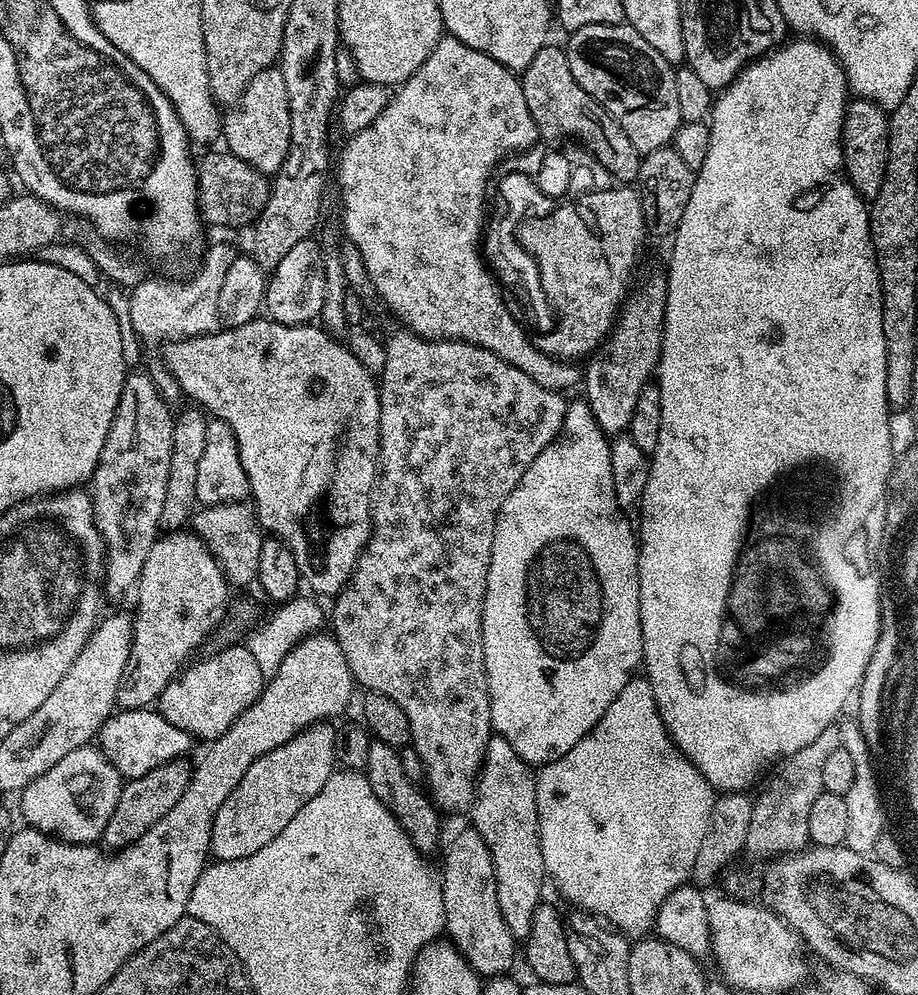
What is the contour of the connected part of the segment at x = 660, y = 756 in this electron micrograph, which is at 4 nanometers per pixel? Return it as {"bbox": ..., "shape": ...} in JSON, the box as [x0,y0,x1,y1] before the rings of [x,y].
{"bbox":[536,674,718,938],"shape":[[[640,674],[633,675],[626,686],[622,686],[622,694],[610,702],[610,710],[602,714],[602,718],[574,746],[574,750],[566,750],[562,758],[543,765],[536,772],[536,801],[538,802],[538,826],[540,827],[540,845],[542,846],[542,862],[547,879],[569,900],[573,909],[590,912],[600,917],[616,931],[629,938],[640,938],[644,932],[656,922],[656,912],[666,902],[668,895],[674,890],[685,887],[689,883],[694,862],[698,862],[698,850],[702,850],[702,838],[706,838],[706,830],[710,826],[710,814],[714,810],[714,802],[718,795],[701,772],[690,763],[674,741],[672,735],[660,717],[658,702],[654,702],[654,694],[650,690],[650,682]]]}

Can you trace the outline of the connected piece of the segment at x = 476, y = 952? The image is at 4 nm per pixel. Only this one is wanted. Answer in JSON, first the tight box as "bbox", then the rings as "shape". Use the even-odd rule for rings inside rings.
{"bbox":[440,828,518,978],"shape":[[[465,828],[444,848],[444,872],[441,871],[440,881],[445,931],[468,964],[481,977],[491,978],[510,970],[508,968],[518,954],[518,944],[498,907],[496,875],[489,847],[475,828]]]}

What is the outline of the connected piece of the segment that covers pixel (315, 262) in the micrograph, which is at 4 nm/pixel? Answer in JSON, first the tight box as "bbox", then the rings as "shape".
{"bbox":[264,238,326,324],"shape":[[[309,238],[298,242],[286,253],[286,258],[271,269],[264,289],[264,308],[271,319],[280,324],[311,324],[322,310],[326,287],[326,254]]]}

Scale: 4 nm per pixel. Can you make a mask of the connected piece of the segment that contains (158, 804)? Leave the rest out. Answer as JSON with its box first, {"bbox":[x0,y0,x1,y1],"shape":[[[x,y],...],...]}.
{"bbox":[102,758,193,850],"shape":[[[184,758],[170,760],[162,766],[154,766],[150,774],[142,774],[142,778],[129,780],[121,787],[118,806],[114,806],[114,814],[110,814],[110,822],[106,822],[102,837],[103,843],[109,844],[109,849],[119,850],[130,846],[142,838],[142,834],[146,834],[146,830],[150,830],[150,826],[162,818],[162,814],[167,814],[174,807],[174,802],[182,798],[186,786],[192,781],[193,765],[188,762]]]}

